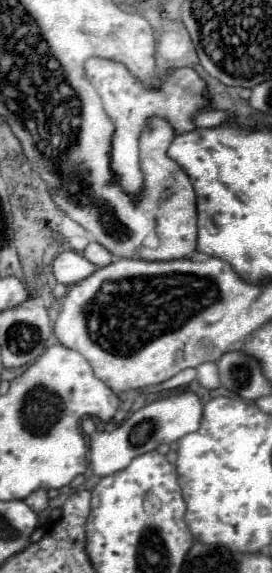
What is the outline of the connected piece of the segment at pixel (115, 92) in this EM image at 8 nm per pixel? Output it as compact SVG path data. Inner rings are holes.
M93 57L85 63L85 75L89 77L91 85L97 89L97 93L105 105L107 115L115 123L111 169L115 171L115 177L121 183L121 187L127 193L135 195L141 191L141 185L143 185L137 143L139 143L139 133L145 127L145 121L153 115L159 115L159 117L165 117L175 127L175 133L195 129L193 117L205 107L205 97L203 97L205 83L203 83L203 79L199 79L195 69L183 67L183 69L171 69L159 91L149 91L121 63L97 59L97 57Z

